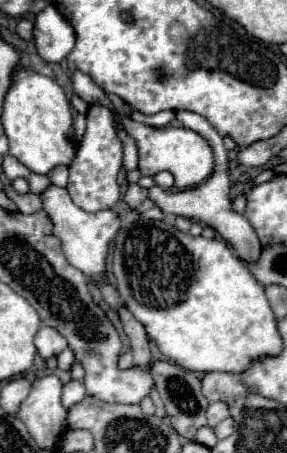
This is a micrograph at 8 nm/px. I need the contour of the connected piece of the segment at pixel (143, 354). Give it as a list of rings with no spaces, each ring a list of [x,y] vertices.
[[[126,305],[118,307],[118,317],[124,325],[124,333],[130,337],[130,345],[134,349],[134,365],[148,369],[148,361],[152,359],[150,353],[150,341],[148,341],[148,333],[144,329],[144,325],[140,325],[140,321],[136,321],[136,317],[132,317],[132,313],[128,311]]]

